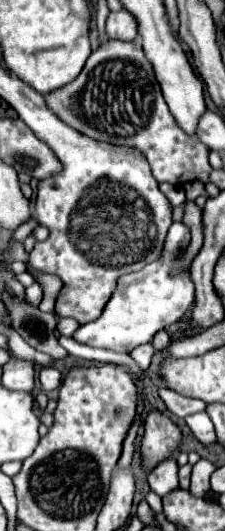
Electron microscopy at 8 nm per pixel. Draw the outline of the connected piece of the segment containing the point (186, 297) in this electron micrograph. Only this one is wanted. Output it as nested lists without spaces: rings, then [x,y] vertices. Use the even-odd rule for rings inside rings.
[[[174,223],[168,231],[164,249],[160,257],[136,273],[128,273],[118,279],[114,297],[106,303],[102,315],[96,321],[90,321],[74,333],[74,339],[90,347],[104,347],[118,353],[134,349],[142,343],[150,343],[152,337],[174,325],[184,317],[184,313],[194,303],[194,281],[190,277],[190,267],[180,261],[180,255],[190,243],[190,229],[182,223]]]

